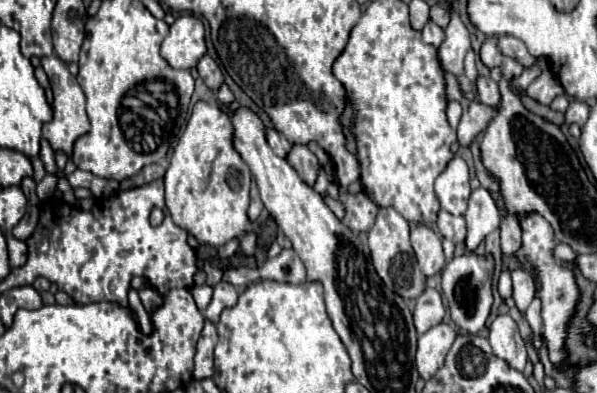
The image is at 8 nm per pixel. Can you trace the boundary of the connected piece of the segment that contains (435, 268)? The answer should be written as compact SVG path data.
M418 225L410 231L412 249L416 253L416 261L426 277L434 277L444 267L444 253L440 237L426 225Z

